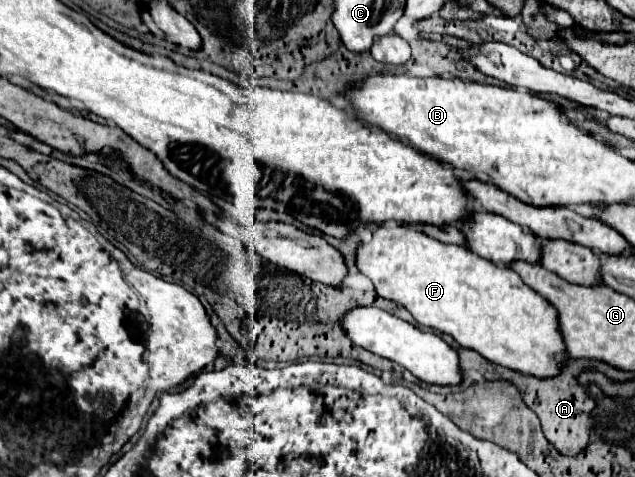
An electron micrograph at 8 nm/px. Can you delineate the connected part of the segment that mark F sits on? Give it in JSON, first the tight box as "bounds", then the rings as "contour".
{"bounds":[357,223,569,377],"contour":[[[385,223],[379,227],[379,231],[373,231],[371,243],[363,243],[357,249],[357,267],[373,281],[381,297],[403,305],[417,323],[451,335],[461,347],[477,351],[491,363],[531,377],[557,377],[569,359],[559,331],[557,309],[537,291],[525,285],[513,269],[505,269],[493,261],[477,257],[465,247],[431,239],[411,225]]]}

